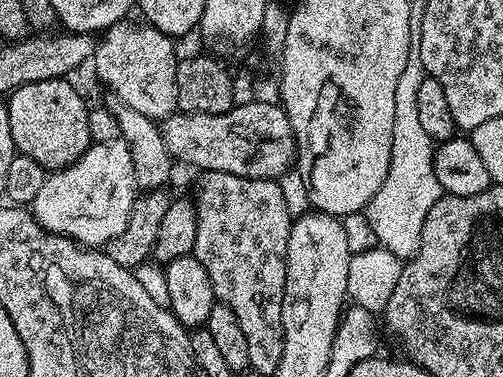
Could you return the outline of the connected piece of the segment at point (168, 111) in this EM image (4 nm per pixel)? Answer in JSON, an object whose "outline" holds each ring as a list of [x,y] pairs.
{"outline":[[[130,23],[113,24],[101,33],[92,69],[114,91],[117,99],[132,106],[132,110],[140,110],[140,114],[161,122],[179,111],[176,74],[180,56],[174,53],[175,41],[171,37],[141,23]]]}

